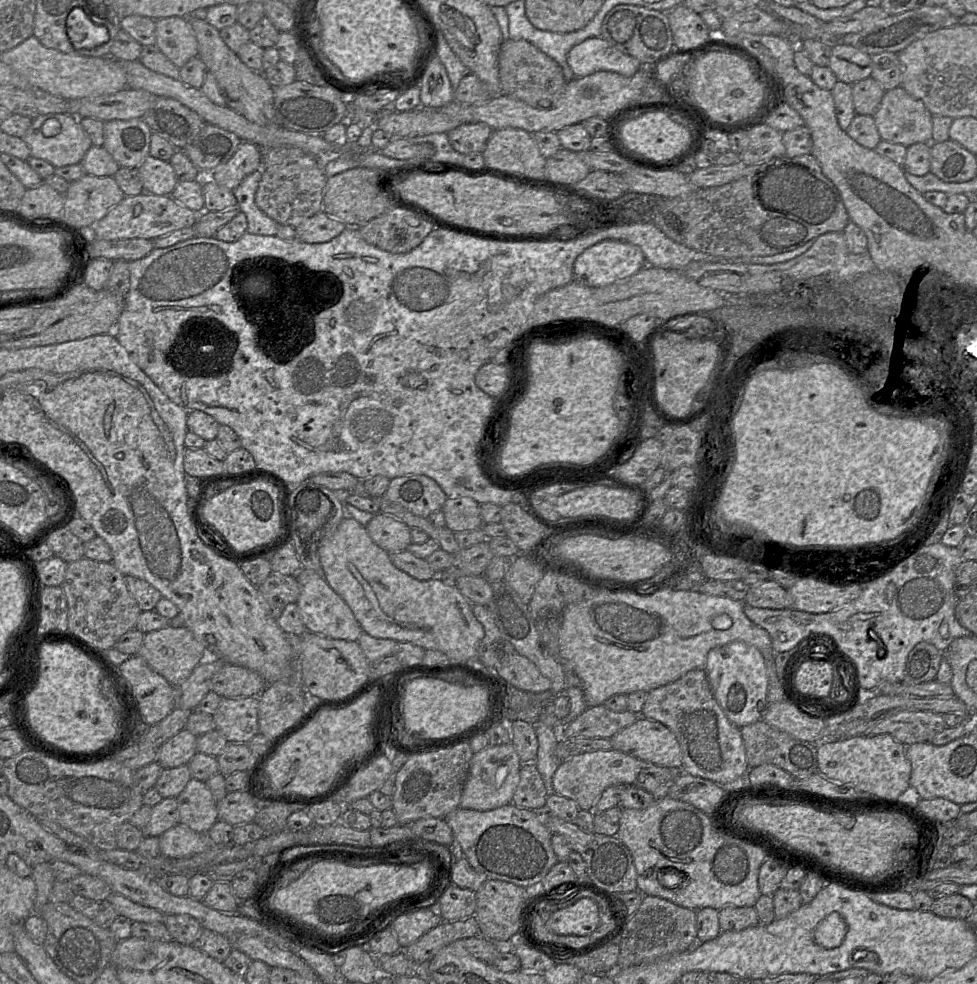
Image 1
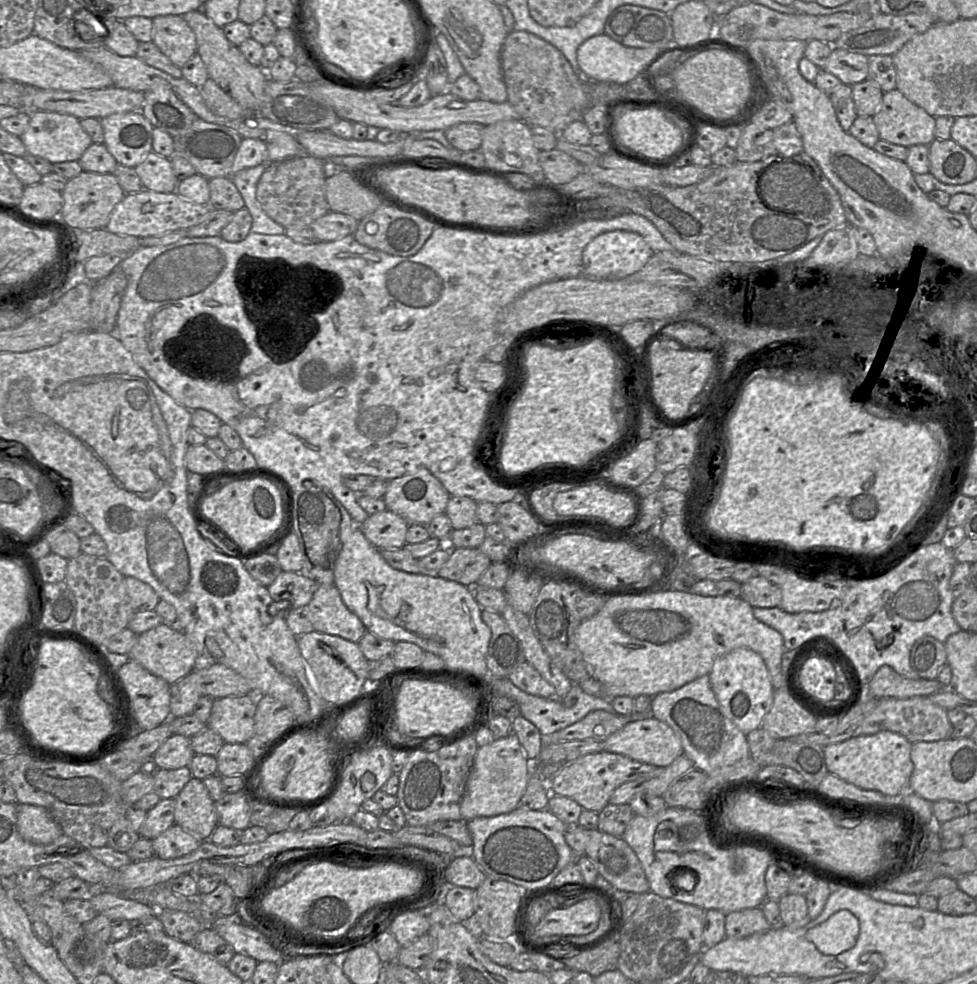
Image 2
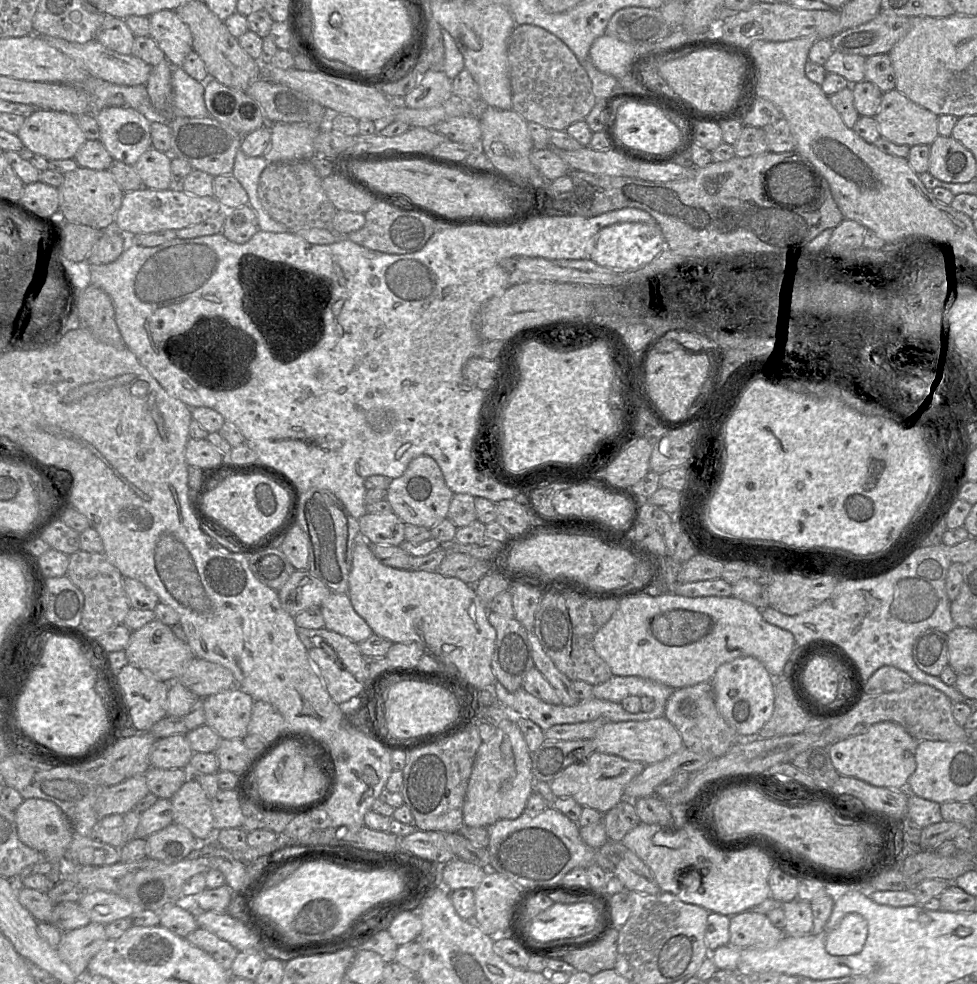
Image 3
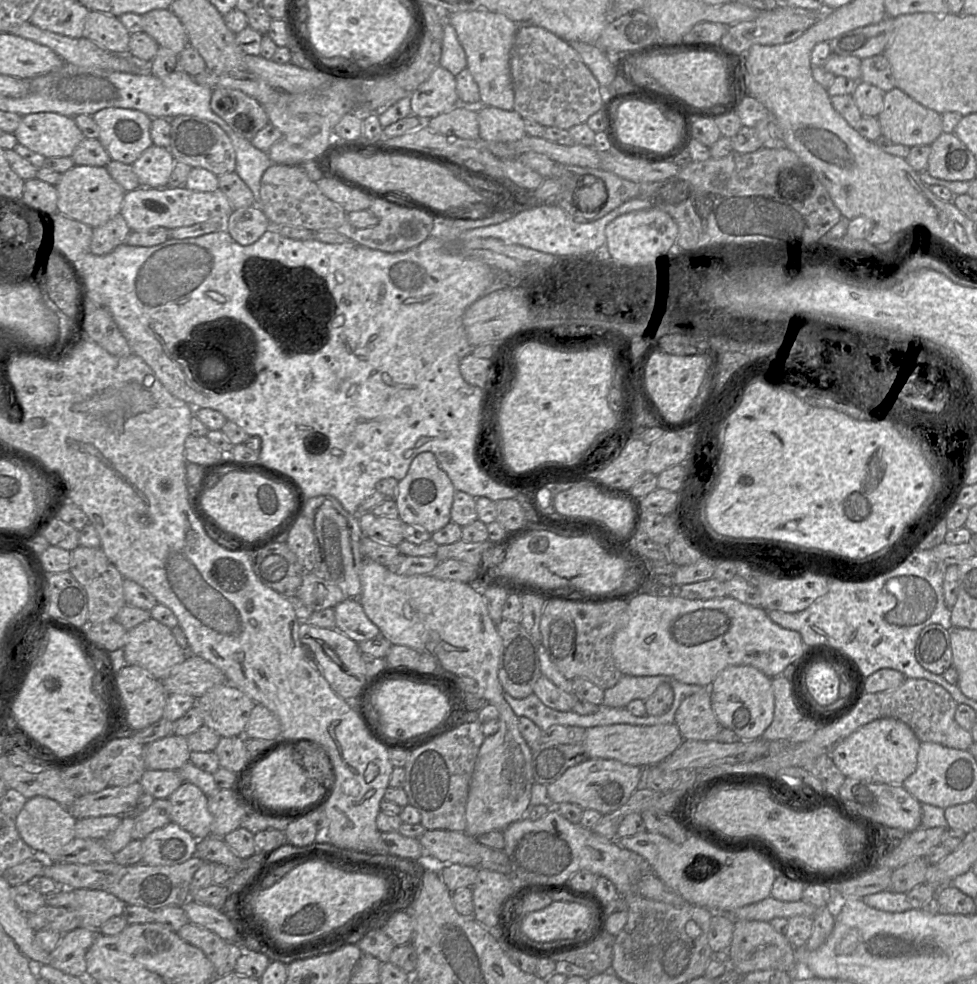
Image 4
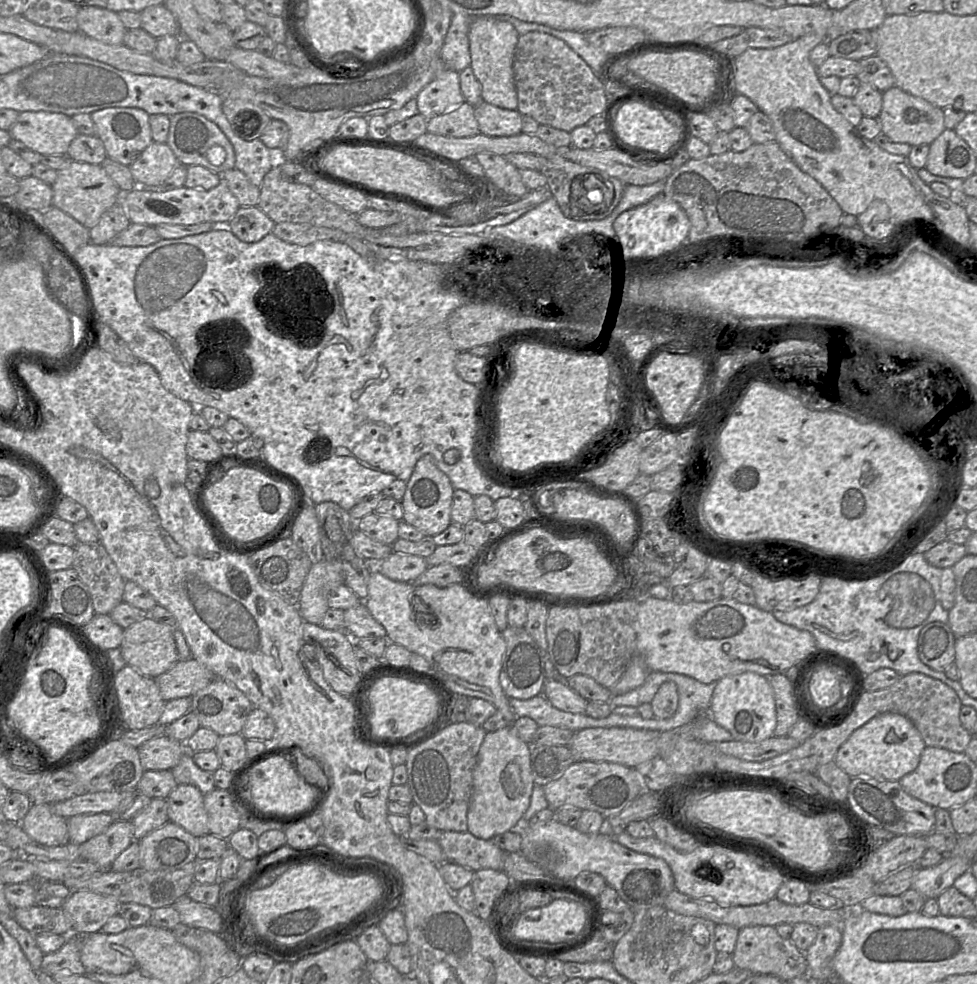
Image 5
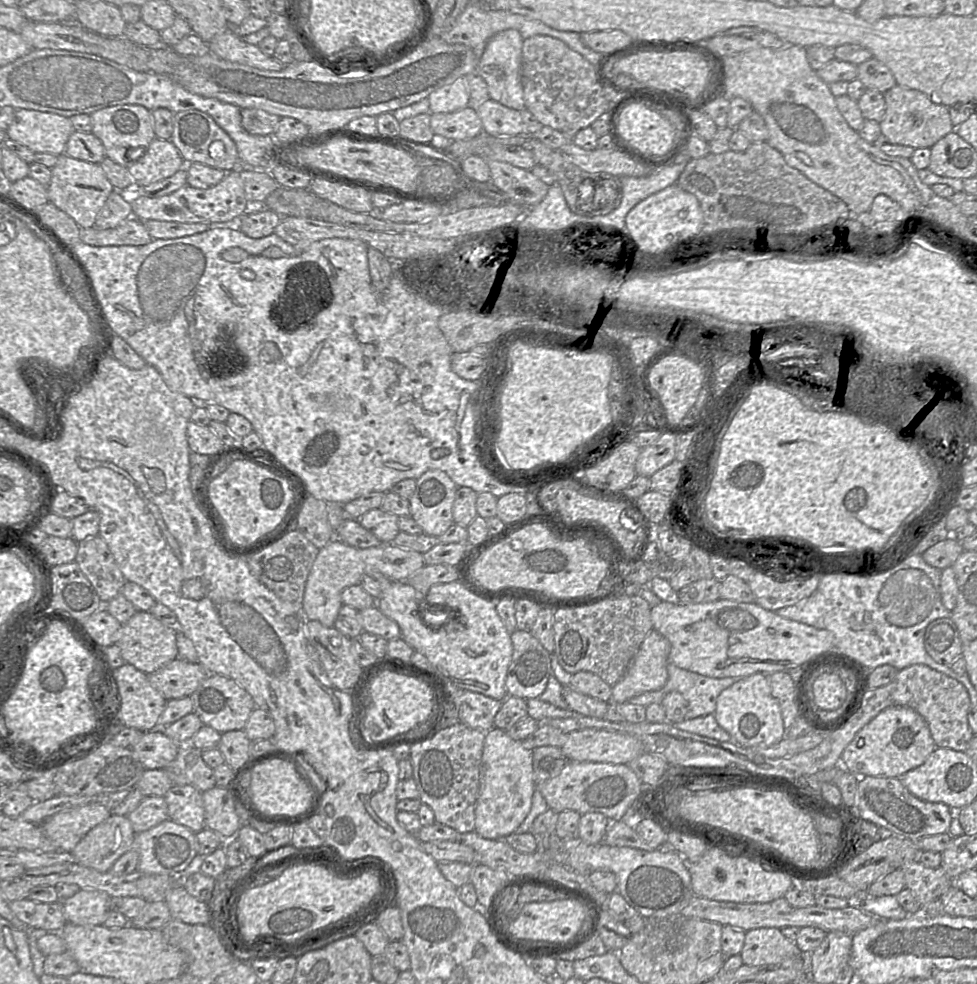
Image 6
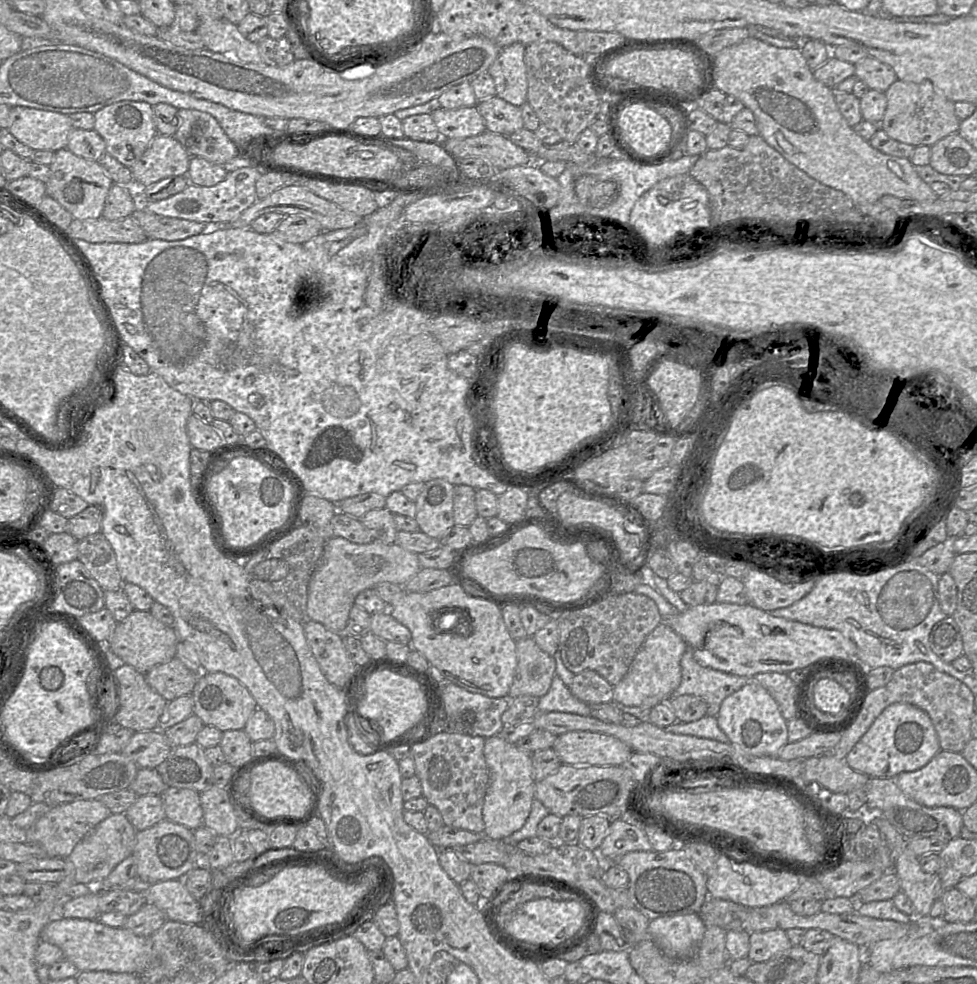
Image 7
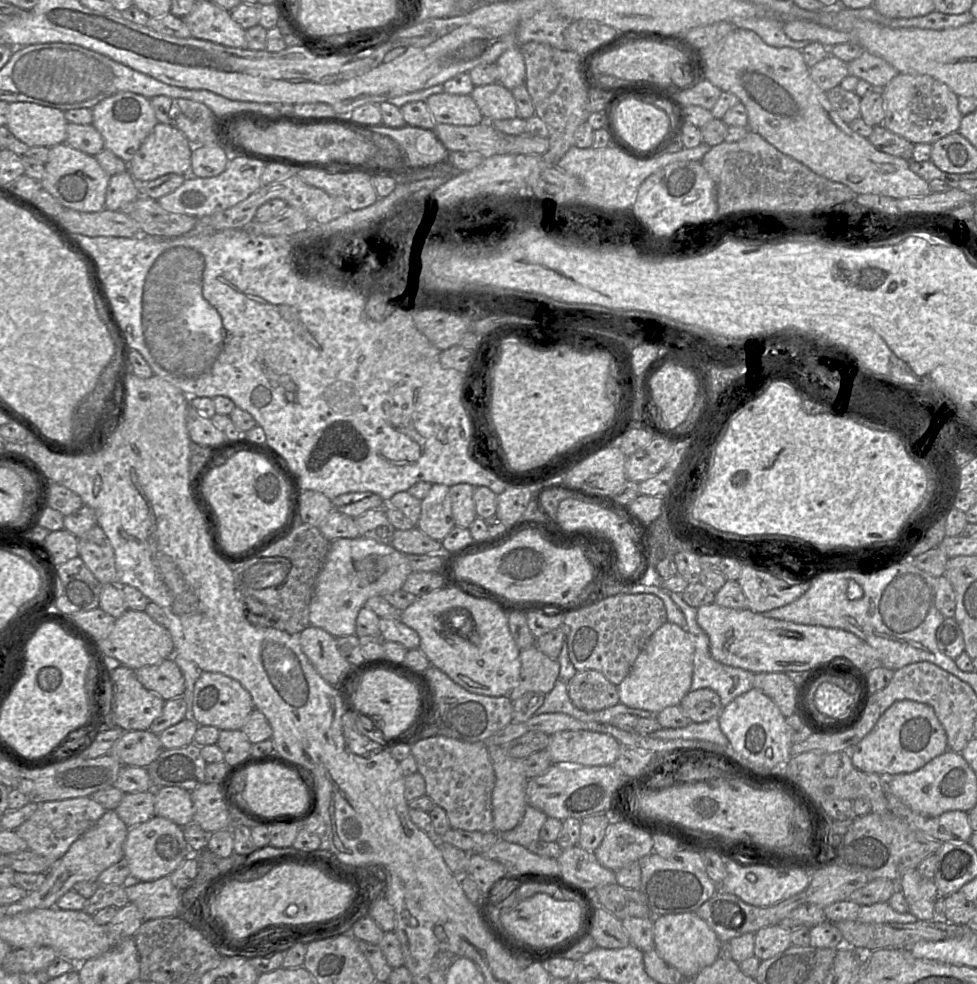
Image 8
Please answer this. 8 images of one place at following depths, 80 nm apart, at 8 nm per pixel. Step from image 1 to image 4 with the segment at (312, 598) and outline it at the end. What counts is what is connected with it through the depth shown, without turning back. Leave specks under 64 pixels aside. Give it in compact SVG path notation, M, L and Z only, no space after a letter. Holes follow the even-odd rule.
M346 598L334 608L335 628L359 643L371 639L380 631L366 616L358 598Z

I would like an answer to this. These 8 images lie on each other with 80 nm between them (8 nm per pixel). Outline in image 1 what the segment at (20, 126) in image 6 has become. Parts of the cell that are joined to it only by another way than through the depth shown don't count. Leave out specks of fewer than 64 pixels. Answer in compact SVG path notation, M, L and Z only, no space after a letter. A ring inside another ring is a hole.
M45 114L32 119L29 129L22 137L30 149L30 156L43 159L54 167L78 164L92 142L82 129L79 118L70 114Z

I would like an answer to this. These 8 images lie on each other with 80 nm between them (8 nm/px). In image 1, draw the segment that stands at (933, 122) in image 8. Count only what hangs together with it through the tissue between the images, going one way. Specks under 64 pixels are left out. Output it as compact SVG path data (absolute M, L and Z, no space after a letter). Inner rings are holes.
M901 86L885 91L873 115L881 139L905 147L915 143L932 142L932 117L923 102L913 98Z

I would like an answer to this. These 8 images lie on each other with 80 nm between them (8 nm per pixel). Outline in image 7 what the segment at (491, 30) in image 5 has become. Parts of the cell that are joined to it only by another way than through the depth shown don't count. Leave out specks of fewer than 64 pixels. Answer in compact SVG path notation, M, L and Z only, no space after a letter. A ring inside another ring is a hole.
M517 42L509 45L501 49L488 69L495 83L496 95L518 107L527 102L524 54L524 44Z

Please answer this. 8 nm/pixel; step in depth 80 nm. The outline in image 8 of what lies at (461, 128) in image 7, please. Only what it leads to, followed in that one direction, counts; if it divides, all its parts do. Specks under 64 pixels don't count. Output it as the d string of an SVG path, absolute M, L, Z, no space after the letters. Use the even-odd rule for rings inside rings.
M433 94L425 101L435 124L475 126L484 122L471 95Z

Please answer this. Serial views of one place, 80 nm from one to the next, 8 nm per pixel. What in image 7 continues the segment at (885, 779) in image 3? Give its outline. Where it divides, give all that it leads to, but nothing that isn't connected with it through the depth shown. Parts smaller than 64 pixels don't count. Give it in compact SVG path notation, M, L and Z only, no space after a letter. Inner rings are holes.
M893 703L874 720L867 732L846 755L846 763L868 777L892 778L901 772L915 771L925 766L941 750L937 733L929 715L909 703Z

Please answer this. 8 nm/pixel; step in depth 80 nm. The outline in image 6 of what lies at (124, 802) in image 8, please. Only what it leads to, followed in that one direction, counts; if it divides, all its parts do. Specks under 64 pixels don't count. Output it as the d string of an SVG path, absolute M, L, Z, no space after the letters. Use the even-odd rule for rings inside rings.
M146 796L140 804L128 814L136 833L148 830L169 819L164 796Z

